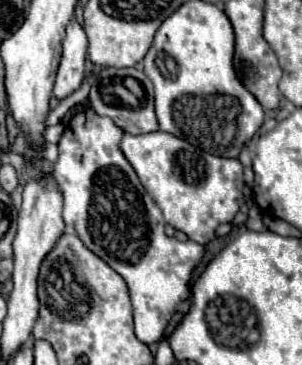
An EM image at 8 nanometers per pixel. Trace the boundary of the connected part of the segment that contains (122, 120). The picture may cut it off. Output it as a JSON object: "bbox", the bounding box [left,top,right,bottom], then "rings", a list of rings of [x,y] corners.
{"bbox":[88,69,158,135],"rings":[[[100,69],[96,73],[96,79],[92,81],[90,95],[88,95],[88,107],[94,109],[98,115],[110,117],[118,127],[132,135],[140,133],[152,133],[158,131],[158,121],[154,113],[154,89],[148,77],[134,69]]]}

